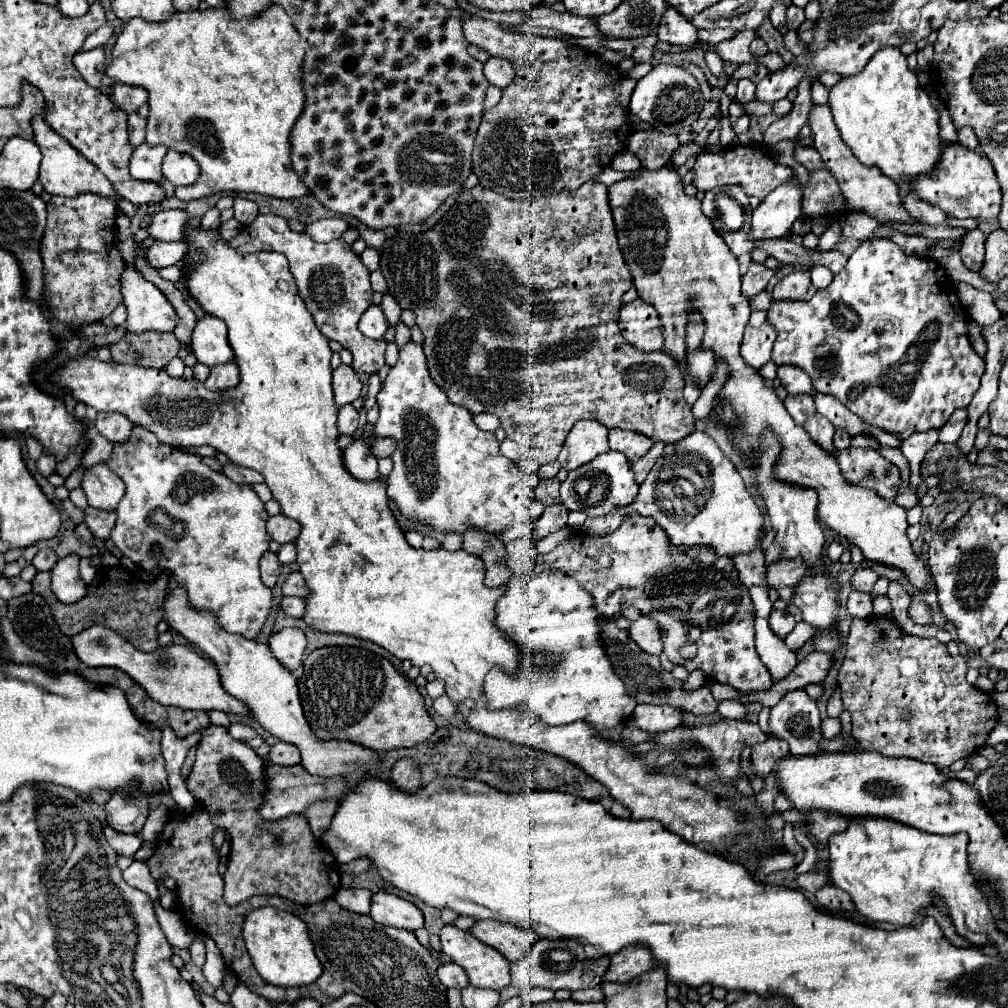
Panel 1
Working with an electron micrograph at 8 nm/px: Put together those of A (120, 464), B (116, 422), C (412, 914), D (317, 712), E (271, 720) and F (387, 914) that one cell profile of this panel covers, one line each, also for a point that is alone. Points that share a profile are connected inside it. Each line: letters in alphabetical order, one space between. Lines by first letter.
A
B
C F
D
E

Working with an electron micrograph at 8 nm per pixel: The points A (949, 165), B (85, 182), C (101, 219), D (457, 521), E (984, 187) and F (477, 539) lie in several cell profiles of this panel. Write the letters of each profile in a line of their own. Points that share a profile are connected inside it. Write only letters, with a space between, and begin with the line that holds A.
A E
B
C
D
F

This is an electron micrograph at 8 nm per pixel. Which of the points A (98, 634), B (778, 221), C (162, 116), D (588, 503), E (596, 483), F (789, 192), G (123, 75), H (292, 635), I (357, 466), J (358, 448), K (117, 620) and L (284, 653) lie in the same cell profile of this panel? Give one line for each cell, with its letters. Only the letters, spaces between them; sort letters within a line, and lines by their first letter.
A
B F
C G
D E
H L
I J
K

